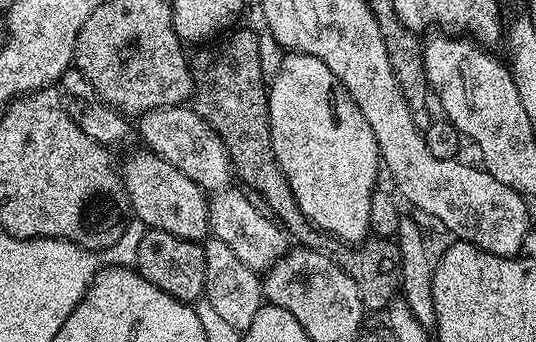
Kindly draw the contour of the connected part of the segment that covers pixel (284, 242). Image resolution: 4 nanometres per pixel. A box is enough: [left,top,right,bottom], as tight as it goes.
[208,188,288,272]

